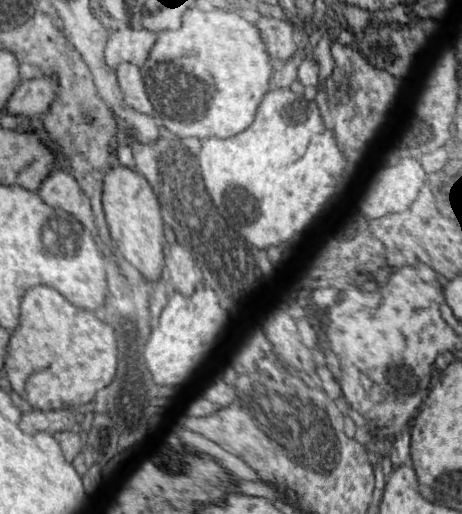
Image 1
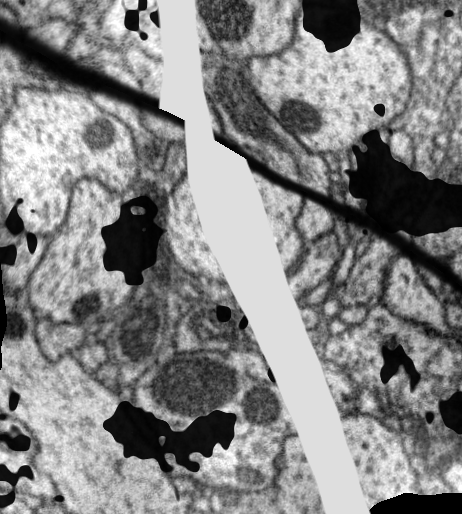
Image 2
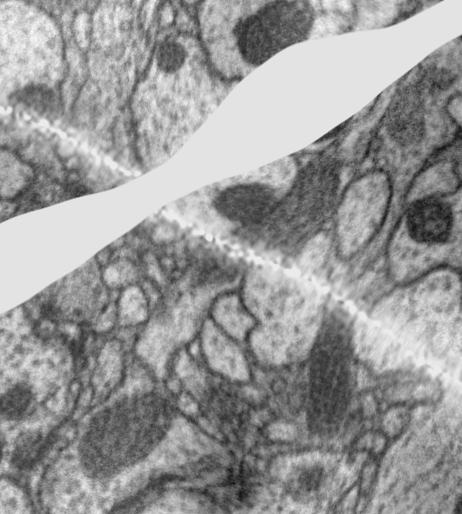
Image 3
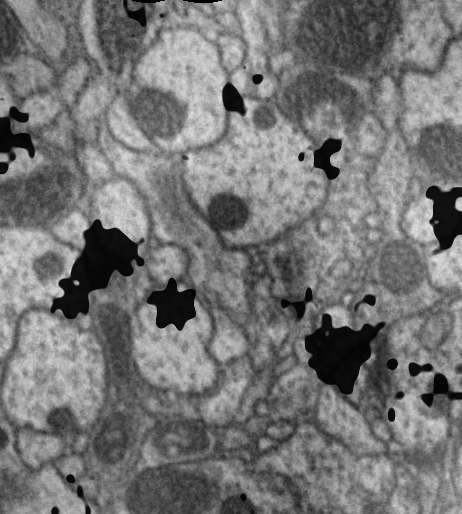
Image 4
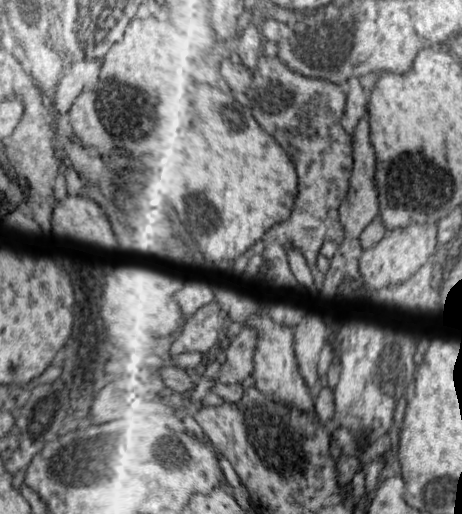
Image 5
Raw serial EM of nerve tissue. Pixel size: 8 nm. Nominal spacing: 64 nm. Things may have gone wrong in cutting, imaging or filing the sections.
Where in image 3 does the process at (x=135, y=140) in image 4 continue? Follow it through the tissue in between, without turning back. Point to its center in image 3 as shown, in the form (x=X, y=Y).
(x=325, y=26)

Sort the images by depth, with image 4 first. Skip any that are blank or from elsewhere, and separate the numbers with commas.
4, 2, 5, 1, 3

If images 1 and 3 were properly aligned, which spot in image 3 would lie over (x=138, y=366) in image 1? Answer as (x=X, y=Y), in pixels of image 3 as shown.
(x=327, y=337)

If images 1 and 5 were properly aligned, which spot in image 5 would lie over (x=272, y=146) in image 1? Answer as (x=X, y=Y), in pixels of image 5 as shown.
(x=222, y=149)

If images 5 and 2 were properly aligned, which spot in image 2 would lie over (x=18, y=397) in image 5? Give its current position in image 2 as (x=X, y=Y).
(x=101, y=328)

